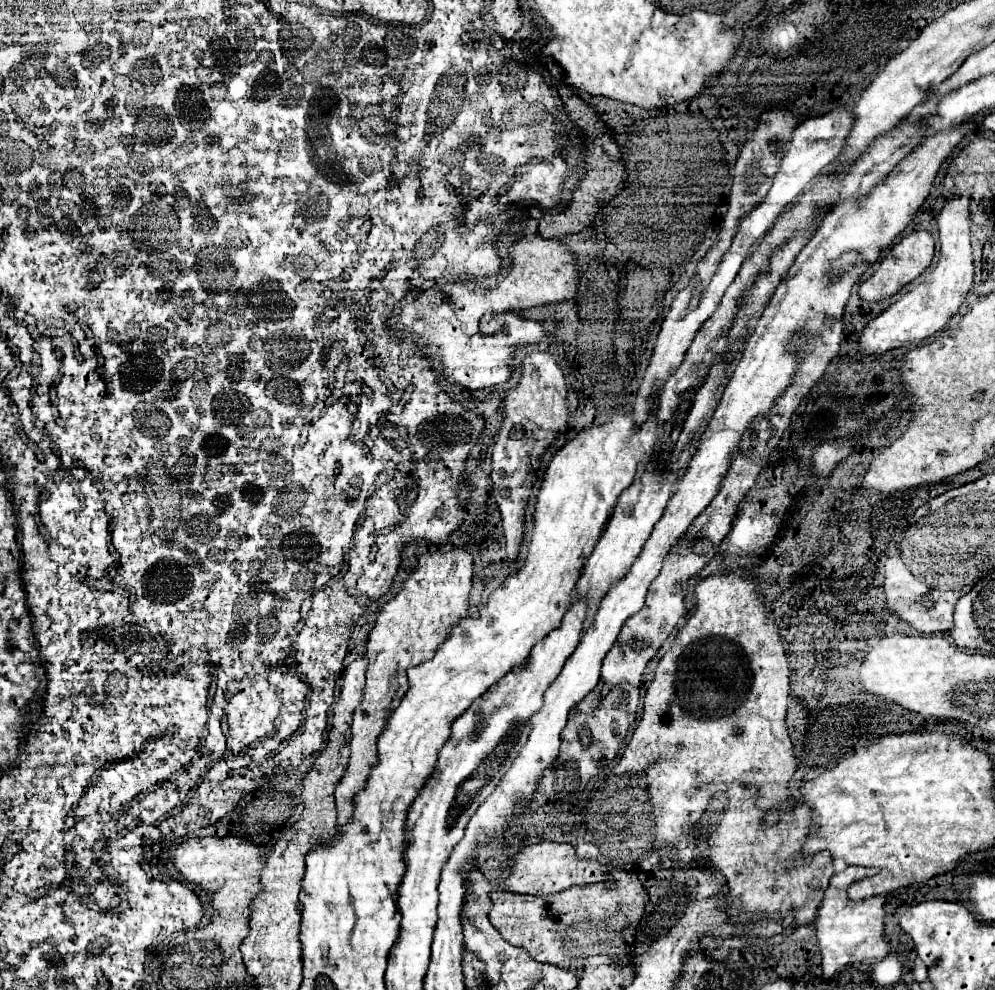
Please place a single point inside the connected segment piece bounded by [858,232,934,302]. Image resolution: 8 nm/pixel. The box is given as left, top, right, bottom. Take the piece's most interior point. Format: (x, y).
(912, 255)

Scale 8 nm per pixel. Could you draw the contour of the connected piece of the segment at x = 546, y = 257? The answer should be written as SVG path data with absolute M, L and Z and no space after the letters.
M538 234L532 236L516 236L512 248L510 248L510 268L506 270L504 278L494 286L494 288L482 288L478 286L474 280L464 280L464 282L454 282L446 286L446 298L450 298L450 306L456 314L456 320L460 322L462 330L472 336L478 332L478 322L486 312L492 314L502 314L508 310L526 310L532 306L542 306L542 304L552 304L552 302L562 302L568 300L576 294L576 284L578 284L578 270L576 270L576 262L570 254L570 250L558 242L558 240L546 240Z

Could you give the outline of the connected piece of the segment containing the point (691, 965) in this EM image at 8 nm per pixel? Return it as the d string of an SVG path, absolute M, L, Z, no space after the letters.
M696 954L694 958L688 958L688 964L684 964L684 974L694 974L694 972L706 972L708 974L708 962L702 960L702 954Z

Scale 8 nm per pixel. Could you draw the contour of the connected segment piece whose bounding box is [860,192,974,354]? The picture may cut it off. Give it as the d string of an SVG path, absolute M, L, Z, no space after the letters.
M970 192L956 196L944 204L938 220L940 234L940 258L930 268L920 282L916 282L910 292L906 292L898 302L886 308L878 318L874 318L862 332L860 352L862 354L882 354L886 350L922 342L934 336L946 326L946 322L958 312L972 286L972 246L970 246Z

